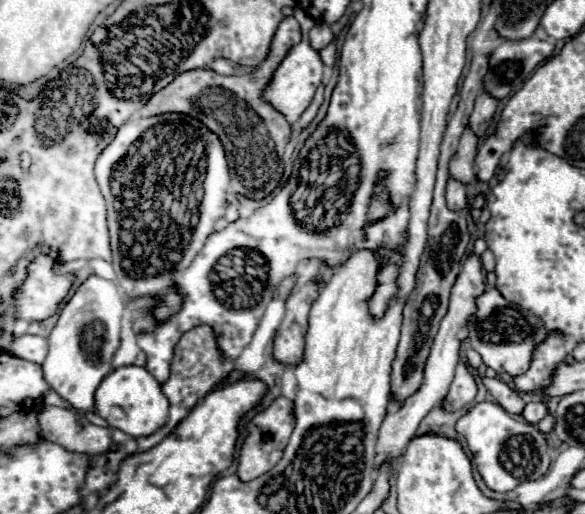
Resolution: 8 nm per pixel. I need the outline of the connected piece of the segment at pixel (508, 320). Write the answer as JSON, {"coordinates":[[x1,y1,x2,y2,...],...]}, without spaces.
{"coordinates":[[488,284,488,290,476,298,476,312,468,318,468,344,482,356,482,362,498,374,508,372,510,376,518,376,526,372,536,342,542,342,546,336,548,330,542,320,532,312,506,302,494,284]]}

